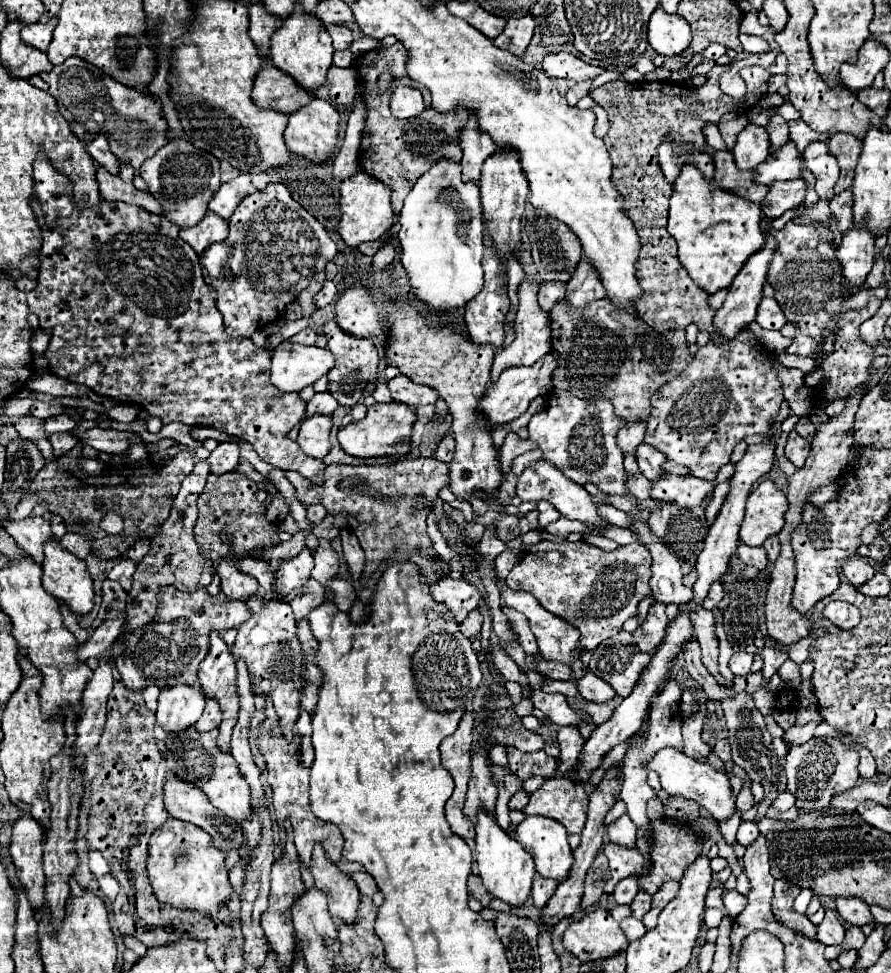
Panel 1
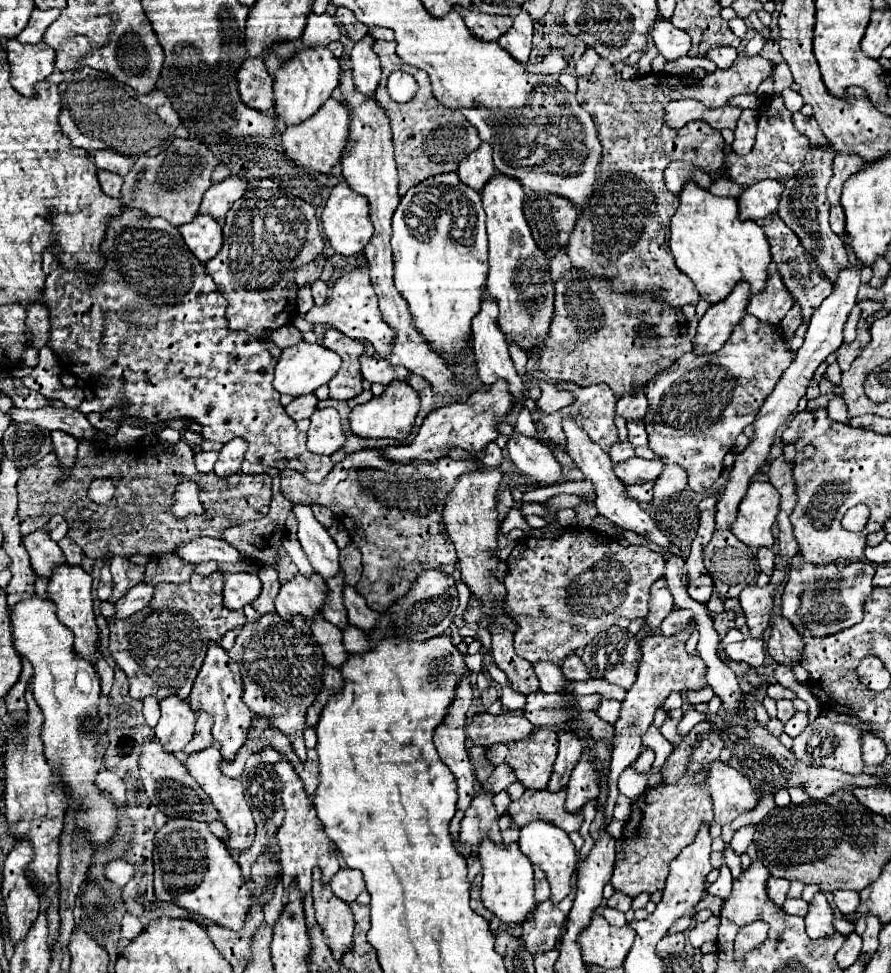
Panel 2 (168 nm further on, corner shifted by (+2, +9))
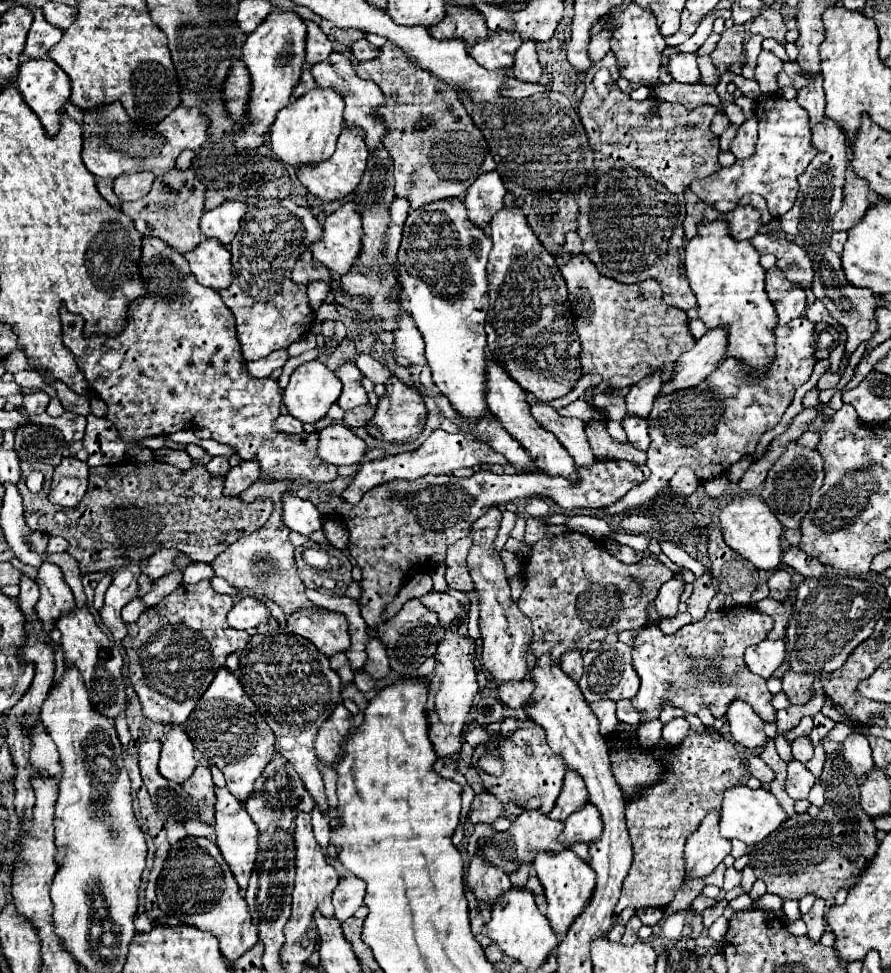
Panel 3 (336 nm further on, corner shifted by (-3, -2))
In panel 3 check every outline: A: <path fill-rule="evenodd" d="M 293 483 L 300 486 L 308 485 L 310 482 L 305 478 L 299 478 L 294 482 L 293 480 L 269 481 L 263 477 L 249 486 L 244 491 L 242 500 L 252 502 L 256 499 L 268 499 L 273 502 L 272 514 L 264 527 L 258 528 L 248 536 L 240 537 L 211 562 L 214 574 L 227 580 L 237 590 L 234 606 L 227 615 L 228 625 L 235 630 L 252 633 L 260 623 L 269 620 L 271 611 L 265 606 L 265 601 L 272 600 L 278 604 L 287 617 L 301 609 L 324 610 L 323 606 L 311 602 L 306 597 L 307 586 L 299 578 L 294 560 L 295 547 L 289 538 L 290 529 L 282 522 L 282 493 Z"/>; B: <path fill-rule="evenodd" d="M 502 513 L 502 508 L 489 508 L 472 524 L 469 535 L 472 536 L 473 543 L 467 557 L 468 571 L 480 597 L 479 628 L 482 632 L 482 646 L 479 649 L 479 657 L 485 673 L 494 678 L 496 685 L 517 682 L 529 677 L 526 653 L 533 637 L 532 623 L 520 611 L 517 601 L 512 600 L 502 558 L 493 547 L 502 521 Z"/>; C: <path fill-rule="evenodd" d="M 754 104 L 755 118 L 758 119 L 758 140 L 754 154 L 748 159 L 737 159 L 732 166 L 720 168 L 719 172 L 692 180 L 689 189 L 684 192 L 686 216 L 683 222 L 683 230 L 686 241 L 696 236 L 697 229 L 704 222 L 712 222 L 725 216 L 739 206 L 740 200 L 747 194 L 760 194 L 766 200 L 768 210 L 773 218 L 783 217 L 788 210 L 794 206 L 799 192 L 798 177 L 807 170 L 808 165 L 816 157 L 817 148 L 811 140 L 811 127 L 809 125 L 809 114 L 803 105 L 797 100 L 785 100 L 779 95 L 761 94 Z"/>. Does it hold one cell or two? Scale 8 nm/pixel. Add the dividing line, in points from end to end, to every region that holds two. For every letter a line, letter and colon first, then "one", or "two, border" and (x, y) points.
A: two, border (236, 600), (250, 596), (264, 603)
B: one
C: two, border (689, 188), (700, 200), (724, 215)

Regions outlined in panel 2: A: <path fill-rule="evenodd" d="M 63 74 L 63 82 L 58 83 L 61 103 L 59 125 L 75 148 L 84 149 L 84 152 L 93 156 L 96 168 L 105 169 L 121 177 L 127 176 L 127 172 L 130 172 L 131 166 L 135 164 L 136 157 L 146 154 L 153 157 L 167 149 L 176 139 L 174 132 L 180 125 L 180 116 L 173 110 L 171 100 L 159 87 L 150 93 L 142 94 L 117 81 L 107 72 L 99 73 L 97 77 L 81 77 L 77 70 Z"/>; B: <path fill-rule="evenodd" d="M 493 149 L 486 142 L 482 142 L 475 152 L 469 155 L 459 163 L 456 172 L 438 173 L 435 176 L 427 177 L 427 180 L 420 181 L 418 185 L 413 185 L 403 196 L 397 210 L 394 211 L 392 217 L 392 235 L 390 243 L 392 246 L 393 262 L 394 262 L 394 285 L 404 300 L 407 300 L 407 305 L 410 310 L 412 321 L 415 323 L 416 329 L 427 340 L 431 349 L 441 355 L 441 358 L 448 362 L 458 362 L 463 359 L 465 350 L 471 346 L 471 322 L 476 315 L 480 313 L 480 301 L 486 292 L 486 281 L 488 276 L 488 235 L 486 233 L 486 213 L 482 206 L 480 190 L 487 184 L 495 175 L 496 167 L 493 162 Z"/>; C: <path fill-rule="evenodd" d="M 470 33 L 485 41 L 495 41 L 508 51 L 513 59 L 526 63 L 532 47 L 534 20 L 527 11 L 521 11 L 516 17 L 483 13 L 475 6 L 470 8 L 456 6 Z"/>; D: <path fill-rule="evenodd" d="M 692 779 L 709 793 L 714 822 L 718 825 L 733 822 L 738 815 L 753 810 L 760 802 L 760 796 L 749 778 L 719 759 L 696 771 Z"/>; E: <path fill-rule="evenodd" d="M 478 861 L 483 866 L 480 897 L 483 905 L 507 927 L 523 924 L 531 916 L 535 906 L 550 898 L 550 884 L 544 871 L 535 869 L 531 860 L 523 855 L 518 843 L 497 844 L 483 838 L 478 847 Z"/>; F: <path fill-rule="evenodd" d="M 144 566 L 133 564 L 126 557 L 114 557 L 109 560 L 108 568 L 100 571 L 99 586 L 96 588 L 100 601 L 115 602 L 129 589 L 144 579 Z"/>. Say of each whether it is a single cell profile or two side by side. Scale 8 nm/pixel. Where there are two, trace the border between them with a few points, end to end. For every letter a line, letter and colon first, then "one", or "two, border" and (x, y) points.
A: two, border (90, 153), (98, 149), (112, 149), (134, 159)
B: two, border (457, 172), (460, 180), (479, 191)
C: two, border (514, 18), (508, 29), (495, 41)
D: one
E: two, border (535, 869), (533, 871), (533, 898), (537, 903)
F: two, border (108, 568), (113, 587), (109, 600)

